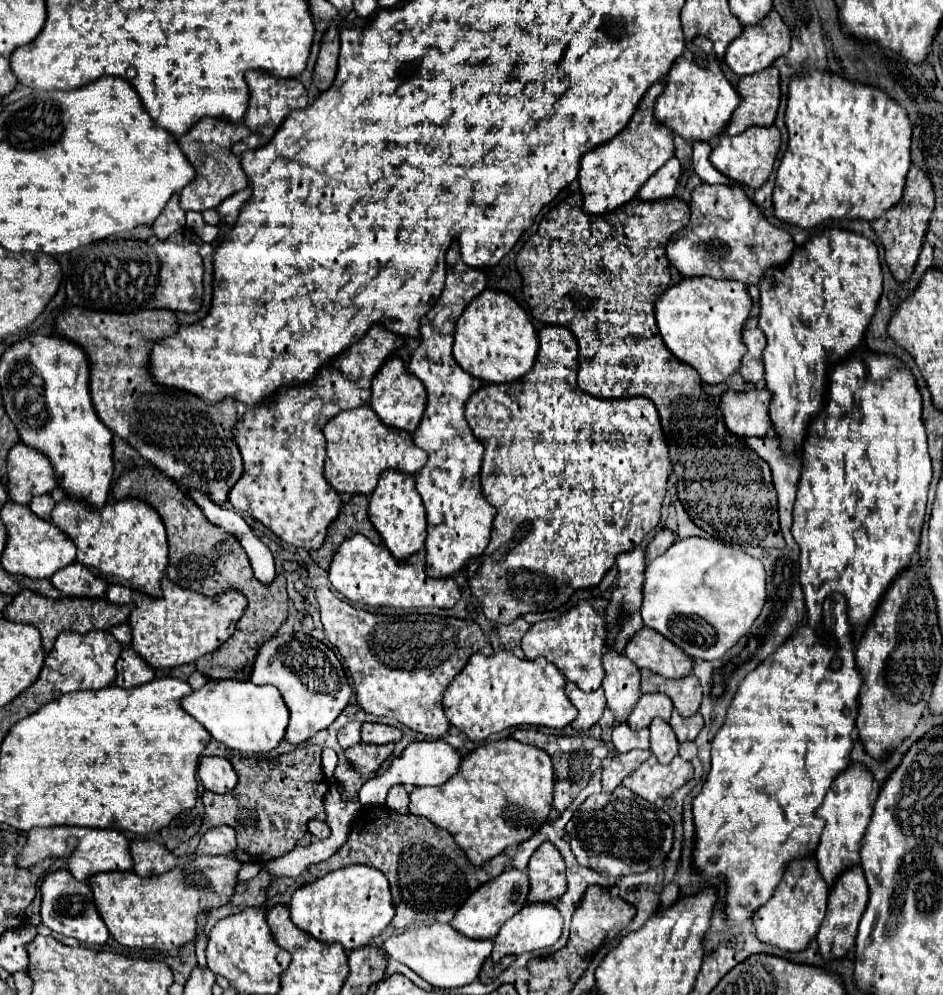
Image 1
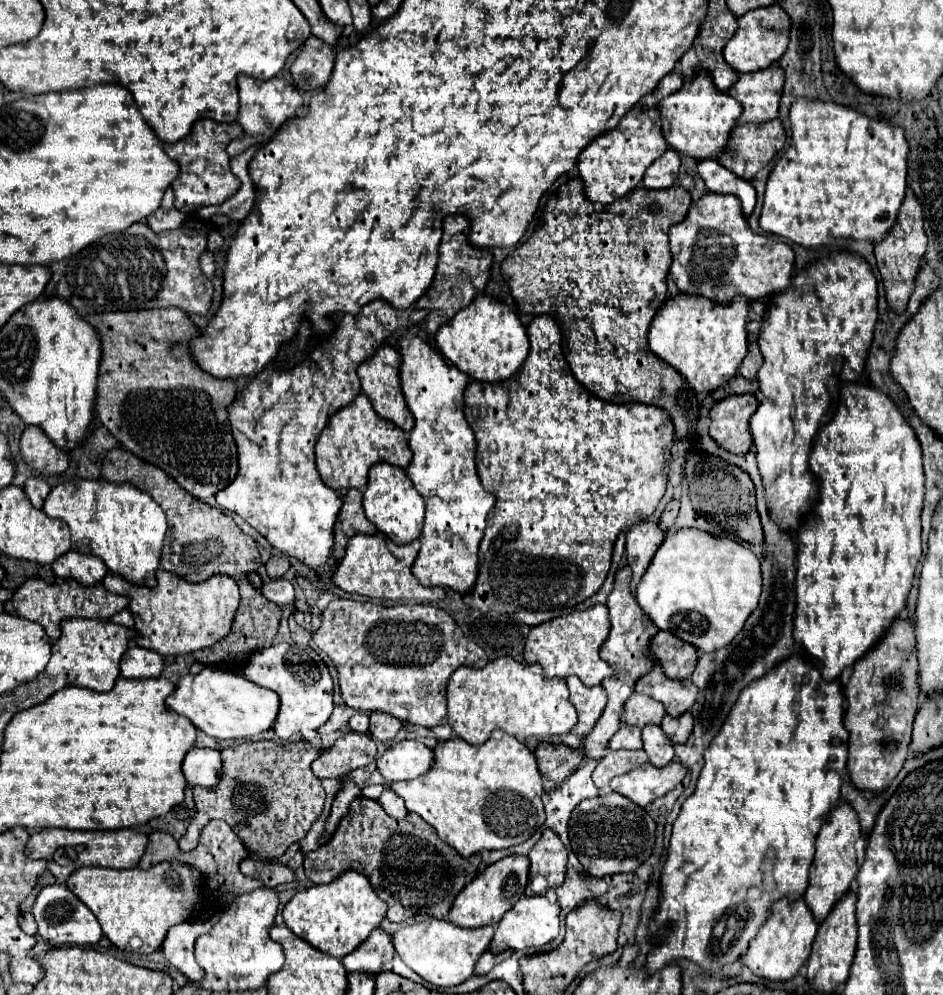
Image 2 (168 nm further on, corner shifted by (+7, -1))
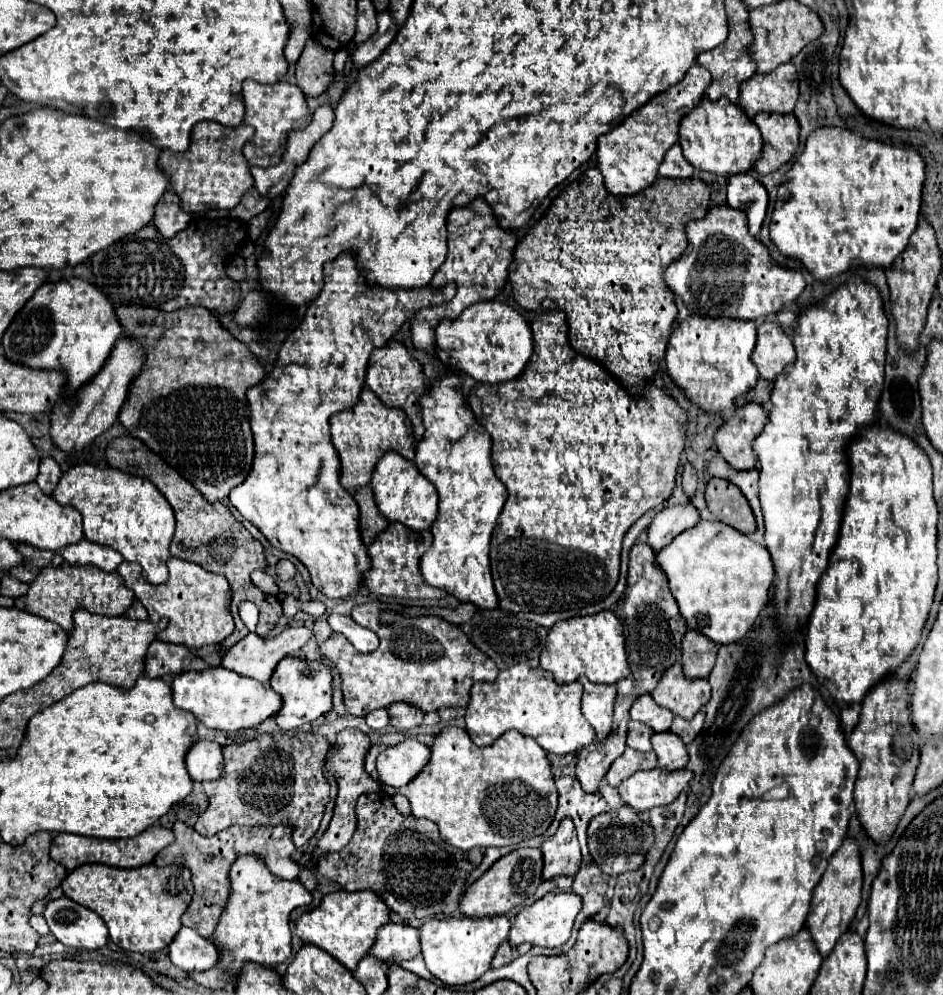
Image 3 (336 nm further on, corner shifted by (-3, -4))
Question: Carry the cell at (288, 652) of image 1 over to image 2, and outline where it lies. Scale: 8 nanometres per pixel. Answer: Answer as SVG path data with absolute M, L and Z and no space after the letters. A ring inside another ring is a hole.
M280 642L266 650L260 650L250 658L246 678L258 686L274 690L280 696L280 712L276 716L272 730L282 740L290 740L292 736L300 734L308 738L312 746L322 751L321 739L316 730L332 714L332 676L328 672L328 666L312 648Z

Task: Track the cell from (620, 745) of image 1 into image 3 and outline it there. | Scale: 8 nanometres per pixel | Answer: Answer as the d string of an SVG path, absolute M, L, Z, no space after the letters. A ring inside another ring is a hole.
M630 721L628 723L628 739L626 739L626 745L630 749L636 749L636 751L652 751L652 745L650 745L650 737L652 737L654 731L650 731L650 727L638 723L638 721Z

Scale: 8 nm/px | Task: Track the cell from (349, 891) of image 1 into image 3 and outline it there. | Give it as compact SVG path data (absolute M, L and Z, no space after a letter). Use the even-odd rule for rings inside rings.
M334 891L322 897L320 905L306 911L296 921L296 933L304 943L316 945L338 959L346 969L354 971L356 963L364 959L370 947L376 943L380 927L390 923L390 909L374 891Z

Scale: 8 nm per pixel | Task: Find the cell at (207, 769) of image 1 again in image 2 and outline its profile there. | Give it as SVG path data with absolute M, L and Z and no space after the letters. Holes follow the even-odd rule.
M190 748L184 762L182 772L190 786L206 786L214 788L220 782L220 752L214 748Z

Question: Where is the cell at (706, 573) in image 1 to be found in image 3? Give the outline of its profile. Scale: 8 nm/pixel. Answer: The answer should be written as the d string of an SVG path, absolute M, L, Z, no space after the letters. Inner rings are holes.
M700 521L692 529L682 531L656 555L656 565L668 579L686 627L706 635L718 647L742 639L768 605L774 579L770 553L720 521Z

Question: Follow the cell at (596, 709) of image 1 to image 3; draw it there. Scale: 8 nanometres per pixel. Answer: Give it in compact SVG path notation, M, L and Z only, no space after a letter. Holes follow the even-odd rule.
M586 677L578 679L584 685L582 713L596 731L596 739L602 741L612 731L612 711L616 699L616 685L596 685Z

